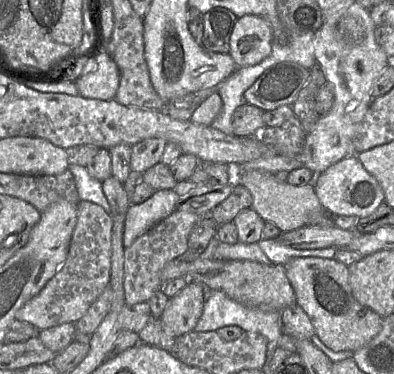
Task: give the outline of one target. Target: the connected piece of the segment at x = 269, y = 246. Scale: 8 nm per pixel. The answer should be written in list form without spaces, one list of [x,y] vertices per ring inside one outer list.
[[[278,238],[269,240],[261,239],[258,245],[271,263],[277,265],[285,265],[290,260],[301,257],[333,259],[337,252],[336,248],[294,249],[283,244]]]

